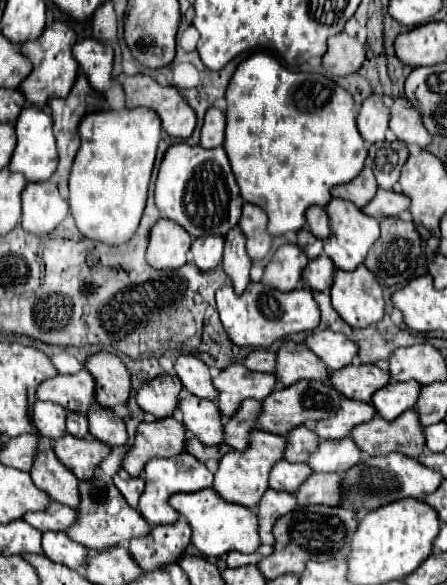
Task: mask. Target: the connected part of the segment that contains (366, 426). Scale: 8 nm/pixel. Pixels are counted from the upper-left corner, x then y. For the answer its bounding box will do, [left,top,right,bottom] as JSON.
[350,410,424,458]

